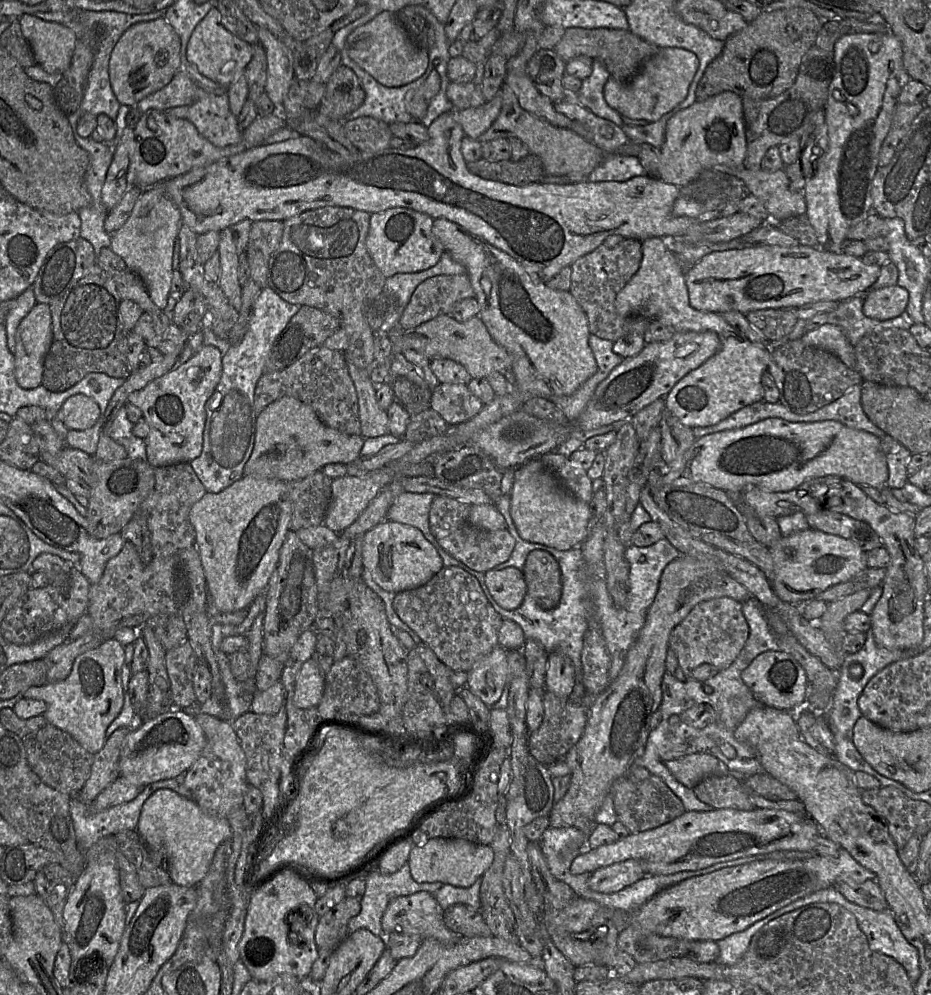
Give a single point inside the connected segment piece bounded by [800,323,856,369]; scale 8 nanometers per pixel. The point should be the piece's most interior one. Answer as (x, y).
(829, 337)

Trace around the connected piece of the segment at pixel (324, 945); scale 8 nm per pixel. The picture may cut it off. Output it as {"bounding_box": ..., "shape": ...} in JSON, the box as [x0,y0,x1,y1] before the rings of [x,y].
{"bounding_box":[315,897,361,953],"shape":[[[345,897],[334,908],[319,918],[315,931],[315,942],[318,948],[331,951],[331,953],[350,934],[348,922],[361,911],[360,901]]]}

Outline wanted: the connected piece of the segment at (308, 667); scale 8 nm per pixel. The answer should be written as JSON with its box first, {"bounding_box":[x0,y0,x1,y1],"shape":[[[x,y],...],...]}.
{"bounding_box":[293,657,325,709],"shape":[[[311,657],[301,666],[294,689],[293,702],[300,709],[317,707],[323,697],[325,676]]]}

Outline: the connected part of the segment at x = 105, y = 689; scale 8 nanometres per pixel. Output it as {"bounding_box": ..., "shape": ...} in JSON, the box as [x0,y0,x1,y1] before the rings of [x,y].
{"bounding_box":[22,638,124,754],"shape":[[[115,638],[107,639],[98,647],[79,655],[66,679],[32,686],[22,693],[22,697],[44,701],[47,709],[43,715],[47,721],[71,735],[86,751],[96,754],[104,746],[107,727],[123,707],[124,659],[124,646]]]}

